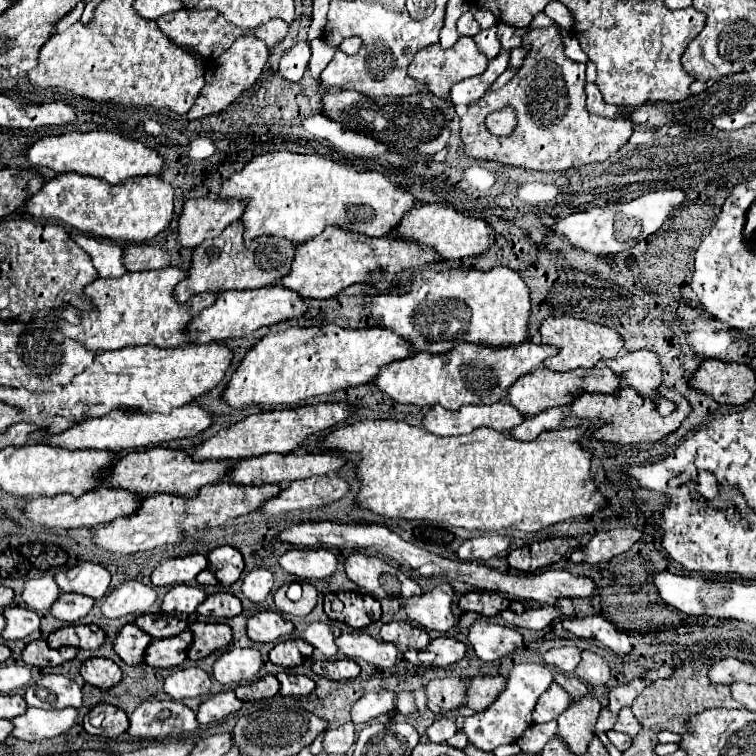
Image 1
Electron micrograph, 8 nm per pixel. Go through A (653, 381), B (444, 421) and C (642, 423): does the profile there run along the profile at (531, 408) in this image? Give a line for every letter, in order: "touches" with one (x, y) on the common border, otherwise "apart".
A: touches (613, 372)
B: touches (515, 408)
C: touches (590, 393)

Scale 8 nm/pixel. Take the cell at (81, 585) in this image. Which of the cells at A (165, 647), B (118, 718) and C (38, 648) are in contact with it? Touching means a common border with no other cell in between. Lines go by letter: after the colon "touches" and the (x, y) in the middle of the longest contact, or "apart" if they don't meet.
A: apart
B: apart
C: apart

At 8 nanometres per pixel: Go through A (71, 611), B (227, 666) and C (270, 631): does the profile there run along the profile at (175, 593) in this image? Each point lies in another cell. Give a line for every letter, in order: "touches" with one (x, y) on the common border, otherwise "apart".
A: apart
B: apart
C: apart

